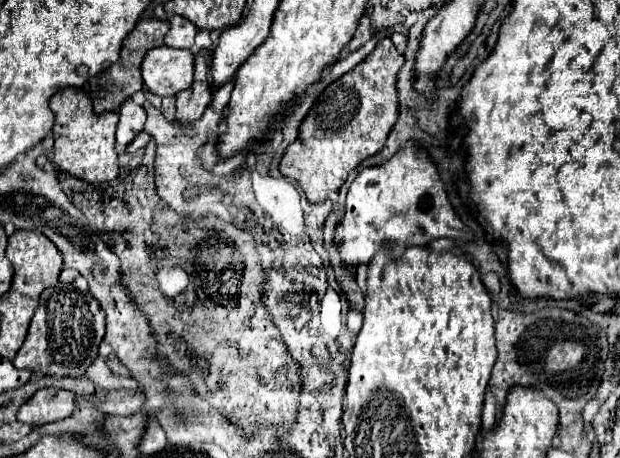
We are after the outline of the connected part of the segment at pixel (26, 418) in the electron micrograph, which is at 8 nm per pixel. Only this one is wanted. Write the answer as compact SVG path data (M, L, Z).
M48 387L40 389L32 399L28 399L20 407L18 421L32 427L42 427L46 423L70 417L72 411L74 411L74 393Z

